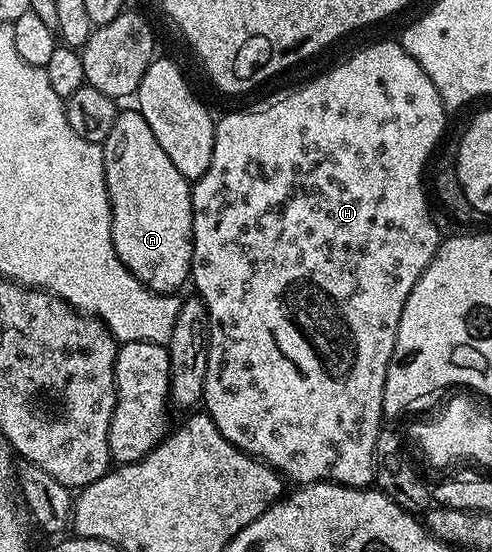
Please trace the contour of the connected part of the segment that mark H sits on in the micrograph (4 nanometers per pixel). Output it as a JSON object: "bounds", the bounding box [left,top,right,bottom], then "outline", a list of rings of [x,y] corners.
{"bounds":[190,42,447,488],"outline":[[[402,42],[395,43],[371,43],[368,47],[363,47],[360,51],[355,51],[344,63],[339,63],[336,67],[328,69],[324,75],[319,75],[316,79],[308,81],[304,87],[299,87],[296,91],[288,93],[284,99],[279,99],[276,103],[271,103],[268,107],[263,107],[260,111],[231,111],[228,115],[218,116],[215,125],[215,140],[213,141],[213,159],[209,161],[209,169],[200,179],[194,180],[191,189],[191,204],[193,205],[193,237],[191,238],[191,273],[190,282],[195,282],[194,294],[202,299],[207,317],[209,320],[209,334],[205,344],[207,353],[207,364],[205,365],[206,384],[203,389],[202,406],[205,414],[215,422],[217,429],[237,449],[241,449],[246,455],[260,459],[262,463],[268,463],[274,471],[279,472],[284,480],[292,484],[302,485],[304,483],[340,483],[346,487],[365,487],[370,488],[375,481],[375,443],[379,439],[381,424],[384,422],[383,414],[383,394],[385,393],[385,377],[387,376],[387,366],[393,357],[393,349],[397,341],[397,325],[401,321],[401,309],[405,309],[405,301],[417,285],[421,273],[429,265],[429,261],[435,256],[435,250],[439,248],[441,234],[435,228],[435,223],[431,220],[431,211],[427,208],[427,195],[423,192],[423,166],[427,163],[427,158],[431,155],[431,150],[439,143],[439,138],[443,135],[443,130],[447,127],[447,115],[443,98],[437,93],[433,81],[409,57],[409,53],[403,47]]]}

